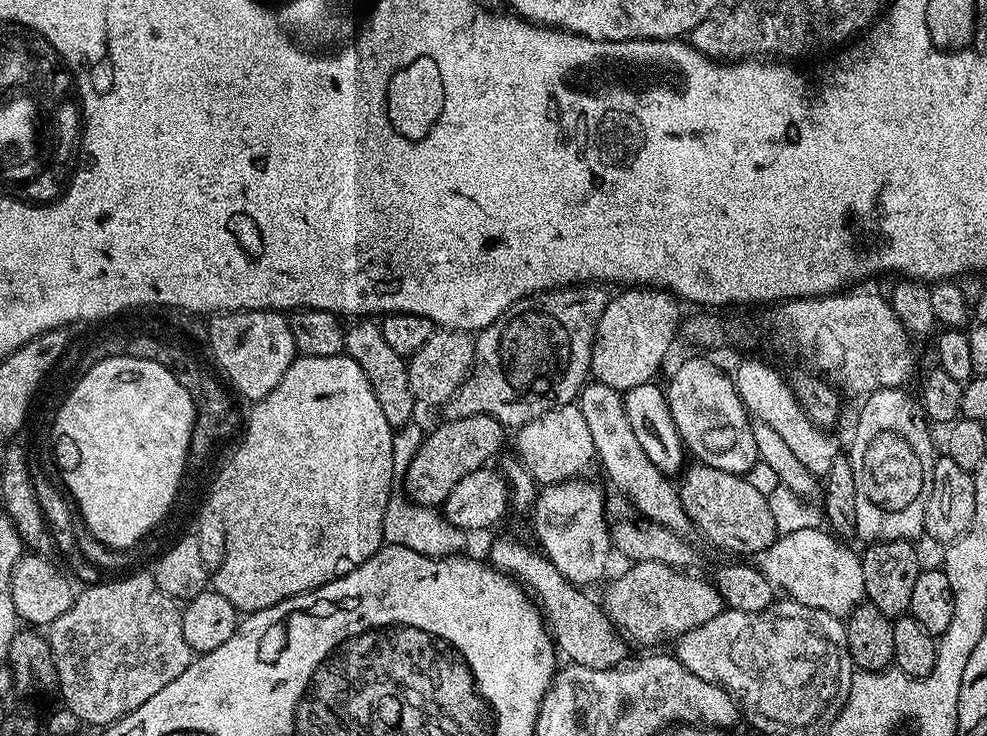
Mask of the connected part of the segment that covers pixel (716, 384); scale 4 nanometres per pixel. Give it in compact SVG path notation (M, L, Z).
M696 356L677 366L676 373L666 383L666 395L685 449L691 455L693 452L699 463L732 472L740 478L758 464L758 457L750 413L738 394L737 381L729 373L728 376L718 365Z

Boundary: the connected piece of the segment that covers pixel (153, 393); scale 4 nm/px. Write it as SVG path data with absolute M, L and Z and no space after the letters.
M106 357L91 367L72 389L67 389L62 423L56 424L56 464L79 519L84 519L83 527L112 549L124 549L168 509L172 488L182 487L180 464L188 462L192 404L188 404L184 388L156 364Z

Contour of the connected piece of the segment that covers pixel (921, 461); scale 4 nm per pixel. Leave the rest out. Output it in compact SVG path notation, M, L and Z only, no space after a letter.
M883 388L877 392L872 392L863 401L864 404L860 408L860 417L856 420L856 429L852 432L852 445L846 449L846 455L852 464L854 474L855 488L855 509L857 511L856 533L857 537L864 539L864 542L875 542L877 540L911 540L919 541L919 536L925 535L924 531L924 515L926 514L926 502L930 498L930 486L932 485L932 467L938 459L938 448L932 445L932 436L928 433L930 424L922 415L921 409L918 407L917 401L912 400L900 388Z

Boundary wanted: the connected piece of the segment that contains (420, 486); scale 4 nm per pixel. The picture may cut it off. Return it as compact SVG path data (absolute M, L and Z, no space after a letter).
M474 414L457 420L445 419L436 429L429 431L402 477L403 495L415 504L436 508L474 470L485 467L488 460L504 444L506 429L503 424L486 414Z

